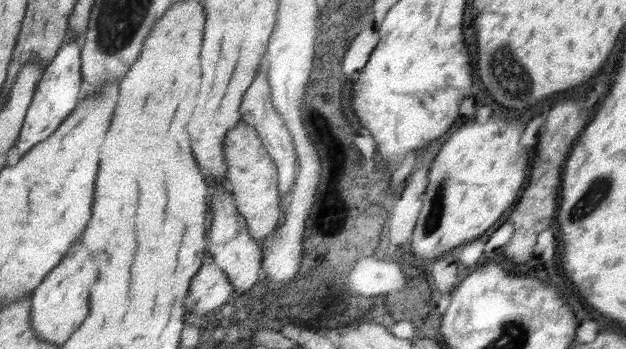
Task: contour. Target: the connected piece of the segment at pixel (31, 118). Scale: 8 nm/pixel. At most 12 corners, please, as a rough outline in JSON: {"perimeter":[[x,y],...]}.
{"perimeter":[[82,38],[44,70],[16,144],[28,154],[62,126],[85,86]]}

